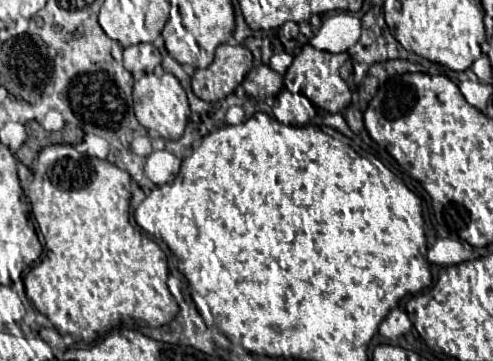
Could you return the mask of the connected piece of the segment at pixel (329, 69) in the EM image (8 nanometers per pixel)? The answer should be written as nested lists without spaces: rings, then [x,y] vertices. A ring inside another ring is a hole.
[[[304,45],[300,55],[294,57],[294,63],[290,65],[290,69],[284,75],[284,87],[290,93],[302,93],[306,95],[316,107],[326,109],[330,113],[340,113],[344,111],[350,101],[352,101],[352,91],[348,89],[348,85],[342,81],[338,69],[340,65],[348,59],[346,53],[328,53],[328,51],[318,51],[312,45]]]

